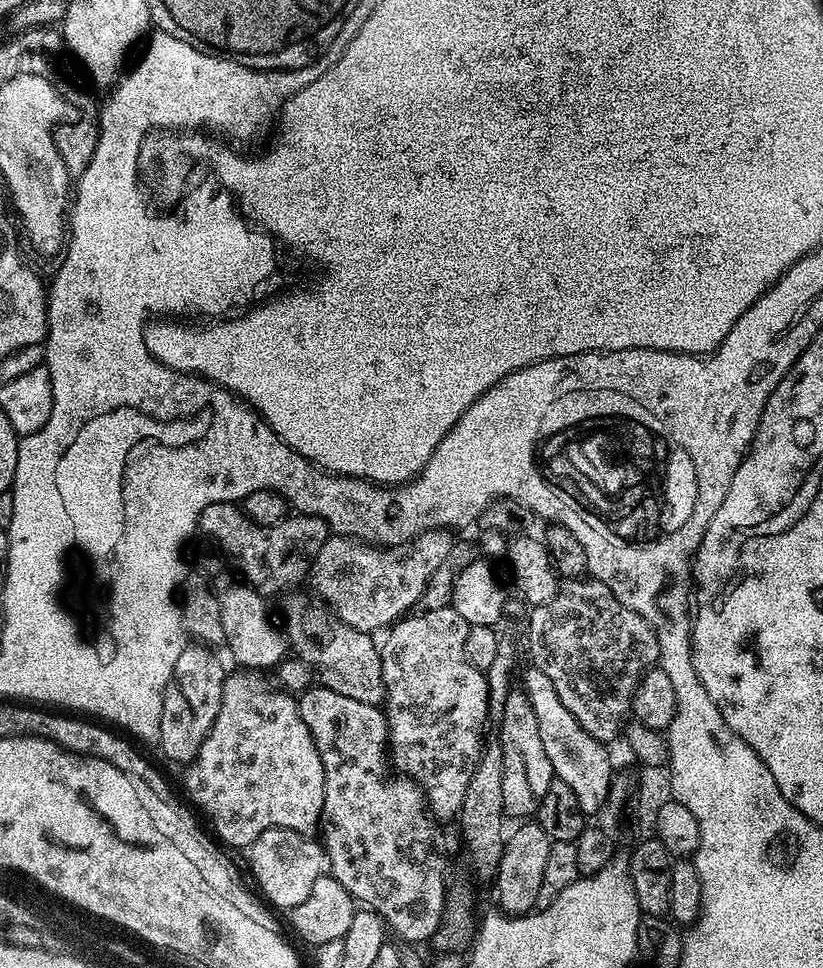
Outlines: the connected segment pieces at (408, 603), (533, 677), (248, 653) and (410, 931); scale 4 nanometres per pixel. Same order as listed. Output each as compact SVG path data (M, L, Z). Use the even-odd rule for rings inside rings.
M435 528L429 532L422 533L421 536L415 536L413 540L406 544L397 544L395 546L373 546L365 544L359 540L354 540L346 536L337 536L335 534L329 535L328 541L322 546L322 550L318 550L318 554L312 563L312 570L310 573L310 584L316 587L315 595L338 617L347 628L356 628L359 632L366 632L369 634L376 634L376 631L387 629L389 626L396 623L405 614L411 613L413 609L420 603L420 595L426 590L426 586L430 582L430 578L434 574L434 570L438 570L438 566L442 566L442 562L448 560L448 555L454 543L454 536L451 531L443 528Z
M535 666L529 667L522 688L528 694L530 706L534 706L534 714L538 714L538 730L542 734L542 746L546 746L546 758L550 758L555 779L566 782L566 786L574 790L574 798L578 798L578 806L582 806L584 813L592 814L603 804L607 805L609 792L614 783L612 760L604 749L607 747L601 741L590 738L590 734L586 734L582 726L578 726L574 714L570 714L570 710L562 706L562 698L558 698L554 682L550 682L550 678L542 674L542 670L538 670Z
M221 574L214 580L214 591L218 598L218 611L222 614L222 634L226 648L232 651L239 667L244 670L275 669L289 651L288 641L281 629L272 625L268 617L265 597L255 588L235 575Z
M309 686L299 693L298 703L300 705L300 717L306 722L306 730L314 738L314 746L318 750L318 758L322 758L322 770L324 771L324 805L320 815L320 826L318 829L319 839L324 845L327 871L352 895L352 899L359 902L365 909L377 912L384 919L385 925L392 928L406 940L409 945L420 946L420 943L431 941L432 935L440 928L444 921L444 900L450 891L449 881L444 881L448 876L448 860L444 857L444 848L440 843L444 840L444 832L435 816L432 815L428 799L425 798L423 790L414 780L407 776L397 775L397 780L388 777L390 769L390 749L388 746L388 717L375 704L358 702L354 698L346 698L346 694L338 694L334 690L323 686Z

